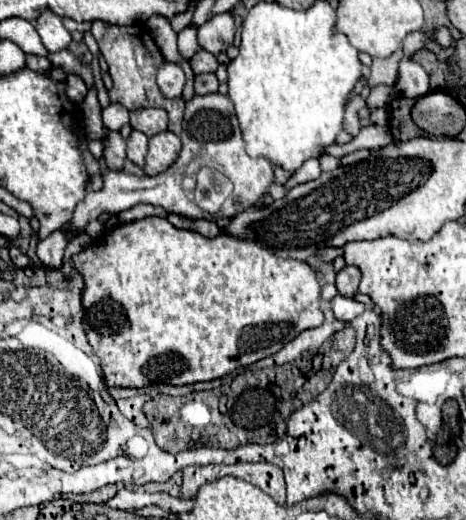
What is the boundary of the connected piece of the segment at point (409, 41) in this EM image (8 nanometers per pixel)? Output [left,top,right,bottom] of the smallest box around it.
[402,31,426,57]

